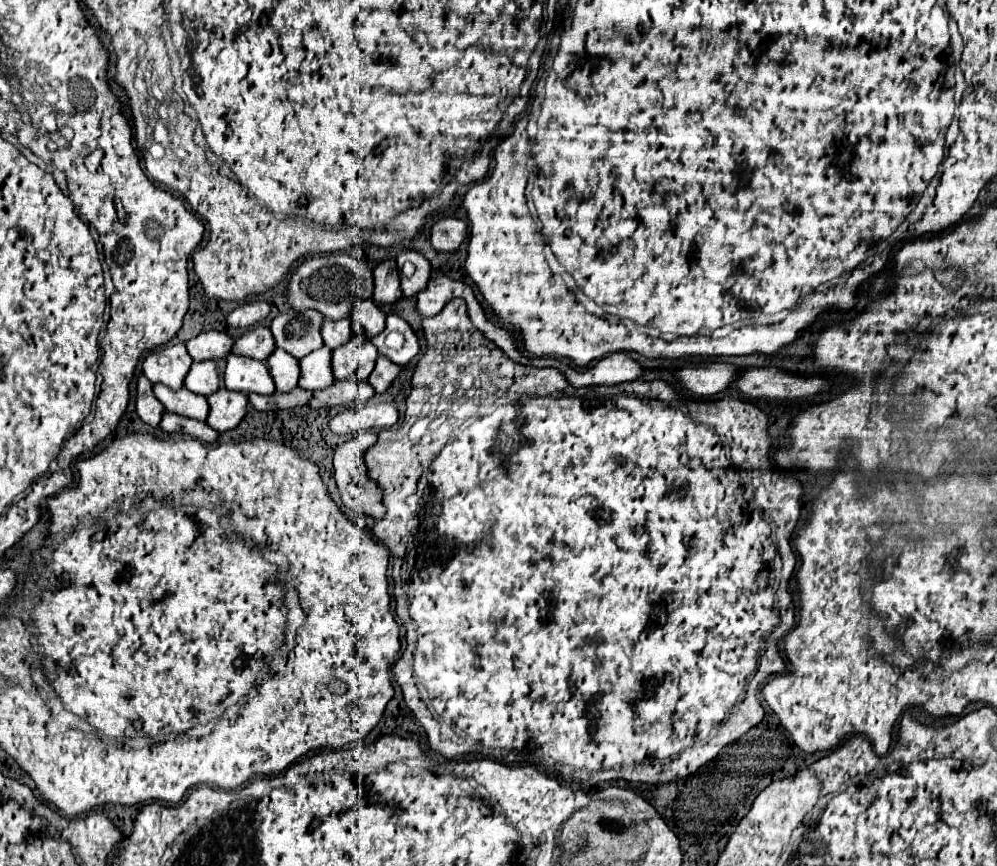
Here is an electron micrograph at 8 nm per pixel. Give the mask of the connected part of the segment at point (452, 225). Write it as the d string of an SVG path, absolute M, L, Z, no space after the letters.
M439 219L433 227L431 227L431 245L437 251L445 251L445 253L453 253L459 249L459 245L465 241L467 237L467 223L463 223L461 219Z

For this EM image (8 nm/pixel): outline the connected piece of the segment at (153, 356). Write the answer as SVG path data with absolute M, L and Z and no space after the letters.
M183 343L157 349L149 353L143 361L143 373L151 383L163 383L169 389L181 389L183 379L189 373L193 359L185 351Z

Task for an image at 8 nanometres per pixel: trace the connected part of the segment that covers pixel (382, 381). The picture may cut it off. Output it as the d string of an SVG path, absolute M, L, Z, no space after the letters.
M377 357L375 369L373 369L373 373L369 375L367 381L373 385L373 389L377 393L385 393L391 387L393 379L399 375L399 371L401 371L401 367L397 367L397 363L391 363L385 357Z

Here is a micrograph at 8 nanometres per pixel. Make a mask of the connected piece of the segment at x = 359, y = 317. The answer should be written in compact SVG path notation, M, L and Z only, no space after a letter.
M359 299L351 311L351 319L357 329L361 329L367 337L375 337L385 329L387 313L379 309L373 299Z

